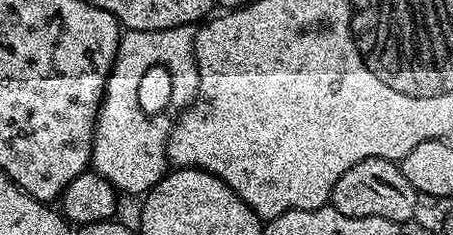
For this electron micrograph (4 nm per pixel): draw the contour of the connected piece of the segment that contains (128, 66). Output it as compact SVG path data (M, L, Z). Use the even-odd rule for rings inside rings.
M180 25L159 31L131 29L121 34L121 45L117 48L113 72L107 79L105 97L101 100L101 110L97 112L91 169L122 194L144 195L167 172L165 141L149 137L151 117L139 107L139 79L143 79L143 71L149 71L153 66L165 67L171 73L171 91L176 108L179 107L178 110L181 111L188 109L199 91L199 71L193 54L194 36L193 25Z

